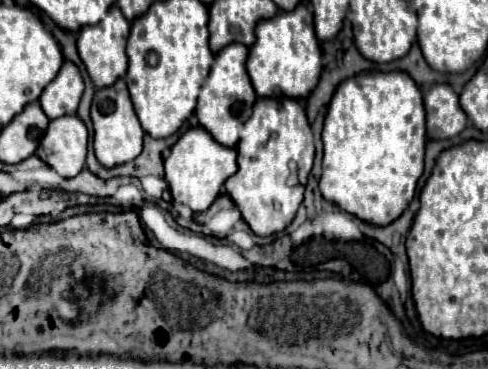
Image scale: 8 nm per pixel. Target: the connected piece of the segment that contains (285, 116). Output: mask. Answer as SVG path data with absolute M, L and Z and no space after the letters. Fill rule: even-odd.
M260 97L252 109L252 117L244 123L242 137L236 147L238 147L238 171L226 179L224 183L226 193L232 197L236 207L242 211L242 219L250 225L250 229L256 235L272 235L282 231L294 219L304 199L304 185L314 161L314 137L304 107L290 97L278 97L278 99ZM290 161L296 161L298 165L298 185L294 187L286 183L286 179L290 177Z

